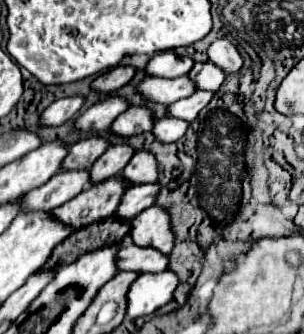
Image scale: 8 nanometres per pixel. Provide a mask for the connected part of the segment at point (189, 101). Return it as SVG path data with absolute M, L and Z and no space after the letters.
M196 91L194 95L184 97L184 99L176 101L176 103L172 103L168 107L168 115L192 123L198 117L198 113L212 101L212 97L214 97L212 91Z

